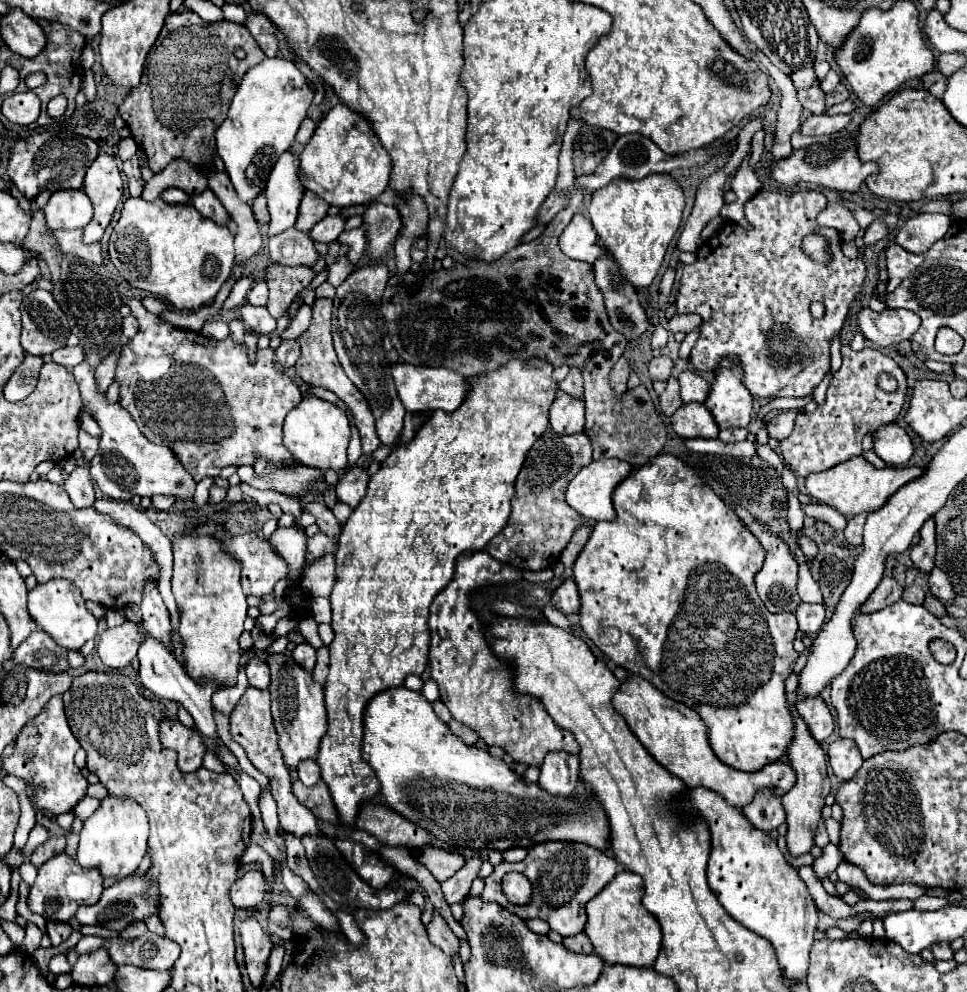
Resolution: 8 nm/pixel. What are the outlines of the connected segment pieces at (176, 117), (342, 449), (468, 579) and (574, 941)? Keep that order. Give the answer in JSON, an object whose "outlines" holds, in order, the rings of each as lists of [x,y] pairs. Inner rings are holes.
{"outlines":[[[[190,10],[180,14],[174,12],[166,18],[166,24],[154,48],[148,52],[140,84],[128,92],[120,106],[120,116],[122,120],[126,120],[126,126],[130,128],[130,134],[136,140],[136,144],[142,148],[144,154],[148,154],[152,172],[160,172],[174,158],[184,158],[190,160],[194,166],[200,166],[204,160],[212,160],[216,156],[214,132],[224,120],[220,98],[232,98],[248,68],[260,64],[264,58],[264,52],[258,48],[256,40],[242,24],[228,20],[204,22],[196,12]],[[234,48],[244,48],[246,58],[238,60],[234,56]]],[[[304,396],[302,402],[286,416],[284,446],[298,464],[318,470],[344,470],[348,466],[348,442],[350,424],[346,412],[326,400],[320,400],[316,396]]],[[[486,550],[466,552],[458,558],[456,568],[454,568],[454,578],[430,604],[430,620],[428,620],[428,626],[432,632],[430,674],[432,674],[432,680],[440,688],[440,700],[448,706],[454,720],[460,720],[466,726],[470,726],[472,730],[476,730],[488,746],[504,748],[516,762],[526,762],[528,766],[540,766],[548,752],[552,752],[552,750],[580,752],[580,746],[568,730],[562,730],[554,724],[554,720],[544,710],[540,700],[536,700],[534,696],[528,696],[528,694],[514,692],[514,668],[510,664],[504,664],[490,650],[490,646],[486,644],[486,638],[484,638],[486,624],[478,620],[476,612],[472,610],[472,602],[470,602],[472,594],[482,586],[508,584],[508,582],[516,582],[520,578],[522,578],[522,572],[518,568],[514,570],[514,566],[498,564],[498,560],[494,560]]],[[[580,932],[576,936],[570,936],[570,938],[564,938],[564,946],[572,952],[582,952],[582,954],[594,954],[594,946],[590,942],[590,938]]]]}

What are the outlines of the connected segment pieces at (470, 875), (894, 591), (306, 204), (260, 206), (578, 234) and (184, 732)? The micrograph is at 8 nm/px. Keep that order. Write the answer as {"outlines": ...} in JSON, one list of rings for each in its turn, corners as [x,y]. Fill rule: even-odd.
{"outlines":[[[[474,856],[470,860],[466,860],[466,864],[452,878],[442,882],[442,892],[444,892],[446,902],[462,902],[468,896],[470,884],[480,872],[480,864],[482,864],[482,860]]],[[[884,576],[884,578],[880,580],[880,584],[876,586],[876,590],[874,590],[874,592],[868,596],[868,600],[860,606],[860,612],[870,614],[870,612],[876,612],[876,610],[882,610],[882,608],[894,604],[894,602],[902,596],[902,590],[904,590],[904,588],[902,588],[894,578]]],[[[306,190],[302,204],[300,204],[296,228],[302,230],[302,232],[310,232],[310,228],[328,214],[328,208],[330,208],[330,204],[326,200],[322,200],[318,194]]],[[[258,196],[258,198],[254,200],[252,210],[254,210],[254,218],[256,218],[260,224],[268,224],[268,222],[270,222],[268,208],[266,208],[266,198],[264,198],[264,196]]],[[[576,214],[568,228],[560,236],[560,250],[574,260],[582,260],[594,264],[598,256],[602,256],[602,246],[598,244],[596,230],[588,218]]],[[[174,718],[162,720],[160,742],[164,748],[178,754],[178,768],[182,772],[196,772],[202,766],[206,742],[194,728],[186,728],[184,724],[180,724],[180,720]]]]}

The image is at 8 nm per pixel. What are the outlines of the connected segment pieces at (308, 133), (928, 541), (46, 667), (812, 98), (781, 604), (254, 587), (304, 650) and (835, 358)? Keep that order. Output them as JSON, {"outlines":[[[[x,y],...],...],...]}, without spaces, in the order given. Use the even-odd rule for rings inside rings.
{"outlines":[[[[304,118],[304,120],[302,120],[302,124],[300,124],[300,128],[298,128],[296,142],[300,142],[300,144],[306,144],[306,142],[312,138],[312,132],[314,132],[314,128],[316,128],[316,124],[314,124],[310,118]]],[[[926,520],[926,524],[920,530],[920,542],[910,550],[910,558],[920,572],[930,572],[934,568],[934,556],[936,556],[934,526],[936,526],[934,520]]],[[[36,630],[30,634],[30,638],[26,642],[22,642],[22,646],[18,646],[12,660],[16,664],[28,664],[42,672],[58,674],[58,672],[66,672],[70,668],[66,652],[68,650],[58,646],[46,632]]],[[[810,86],[810,88],[806,88],[806,90],[798,90],[798,100],[800,100],[800,104],[802,104],[806,110],[810,110],[814,116],[818,116],[818,114],[822,114],[822,112],[826,110],[824,98],[826,98],[826,94],[820,90],[820,86]]],[[[734,504],[734,510],[738,514],[738,518],[746,524],[746,528],[760,540],[760,544],[764,546],[766,550],[766,560],[764,560],[764,566],[762,570],[756,574],[756,588],[758,588],[758,594],[764,602],[764,606],[778,614],[778,612],[796,612],[796,608],[800,606],[800,598],[798,598],[798,592],[796,592],[796,582],[798,582],[798,564],[796,564],[796,558],[792,556],[788,544],[774,532],[770,532],[760,520],[754,520],[754,516],[742,508],[740,504]]],[[[256,532],[245,533],[226,540],[226,542],[224,542],[224,548],[242,562],[242,588],[244,588],[246,596],[250,596],[250,594],[254,594],[254,596],[272,594],[274,584],[288,574],[286,562],[284,562],[280,556],[276,556],[276,554],[270,550],[268,542],[264,539],[260,540],[260,538],[256,536]]],[[[302,642],[294,648],[292,652],[294,660],[298,660],[298,664],[302,664],[308,672],[312,672],[314,664],[316,664],[316,648],[312,648],[308,642]]],[[[834,336],[832,342],[830,342],[830,358],[832,358],[830,372],[834,374],[840,368],[840,338],[838,336]]]]}

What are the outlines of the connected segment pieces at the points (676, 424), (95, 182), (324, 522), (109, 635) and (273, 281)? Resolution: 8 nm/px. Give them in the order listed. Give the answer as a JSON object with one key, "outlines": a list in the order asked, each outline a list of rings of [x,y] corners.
{"outlines":[[[[690,402],[680,406],[672,418],[672,428],[680,438],[716,438],[720,428],[704,404]]],[[[100,152],[98,160],[88,168],[82,190],[88,194],[94,206],[94,218],[84,228],[84,242],[98,242],[112,220],[112,214],[122,200],[124,180],[120,176],[114,156]]],[[[308,502],[306,504],[306,512],[316,516],[316,524],[320,528],[320,532],[324,532],[330,538],[336,538],[340,534],[340,522],[334,518],[334,514],[322,504],[322,502]]],[[[124,622],[122,626],[108,628],[100,642],[98,654],[108,668],[126,668],[142,644],[142,632],[134,622]]],[[[270,264],[260,278],[268,286],[268,312],[274,318],[286,314],[286,308],[292,304],[296,294],[306,288],[314,278],[312,266],[284,266],[284,264]]]]}

